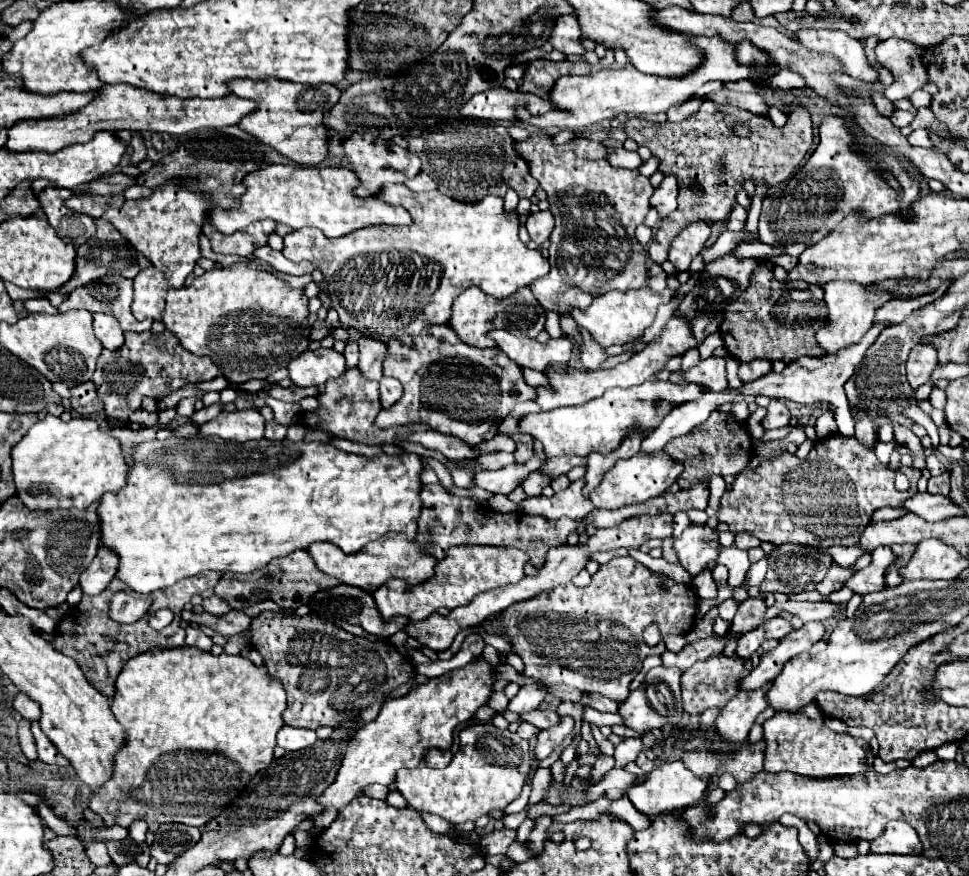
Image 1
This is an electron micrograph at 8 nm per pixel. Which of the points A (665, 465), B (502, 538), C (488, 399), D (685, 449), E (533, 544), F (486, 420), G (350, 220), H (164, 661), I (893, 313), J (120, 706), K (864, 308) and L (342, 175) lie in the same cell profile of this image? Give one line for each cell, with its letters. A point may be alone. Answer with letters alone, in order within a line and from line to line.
A
B E
C F
D
G L
H J
I
K

